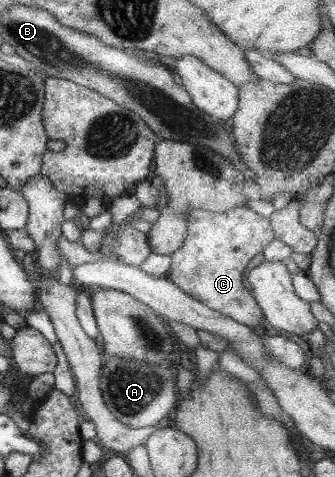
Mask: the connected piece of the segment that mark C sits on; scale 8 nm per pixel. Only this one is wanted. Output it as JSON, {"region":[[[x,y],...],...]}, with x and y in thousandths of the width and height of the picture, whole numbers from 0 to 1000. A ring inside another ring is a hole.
{"region":[[[731,432],[675,444],[570,440],[552,449],[558,470],[549,509],[510,541],[496,583],[567,625],[600,633],[681,667],[737,686],[791,679],[779,646],[749,618],[728,572],[770,545],[779,524],[818,501],[800,457]]]}

